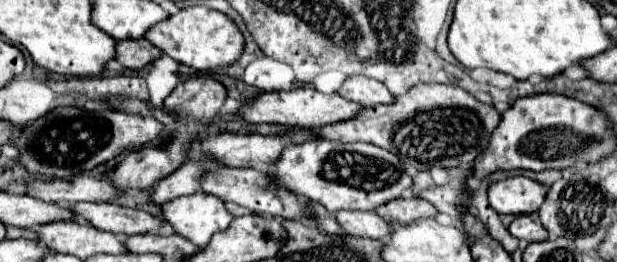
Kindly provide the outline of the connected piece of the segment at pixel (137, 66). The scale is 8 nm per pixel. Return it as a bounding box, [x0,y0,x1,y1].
[115,38,161,70]

